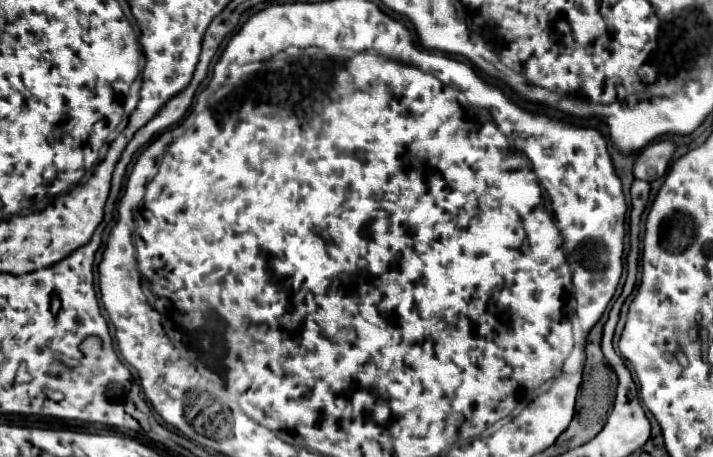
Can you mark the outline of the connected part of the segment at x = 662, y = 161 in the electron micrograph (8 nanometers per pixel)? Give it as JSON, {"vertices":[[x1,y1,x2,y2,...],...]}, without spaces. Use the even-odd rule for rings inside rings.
{"vertices":[[669,138,659,140,655,144,649,144,635,160,635,166,633,166,635,178,645,180,645,182,653,182,653,180,661,178,669,168,669,162,675,154,675,148,677,148,675,142]]}

